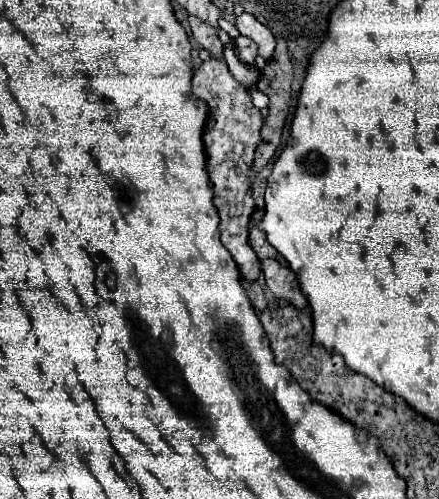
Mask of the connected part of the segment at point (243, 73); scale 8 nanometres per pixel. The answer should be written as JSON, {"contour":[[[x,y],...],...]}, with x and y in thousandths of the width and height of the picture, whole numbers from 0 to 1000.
{"contour":[[[531,86],[513,94],[513,122],[531,146],[531,154],[558,170],[558,174],[581,174],[581,162],[585,162],[585,150],[572,142],[567,130],[558,130],[540,110],[535,110],[535,98],[531,98]]]}

